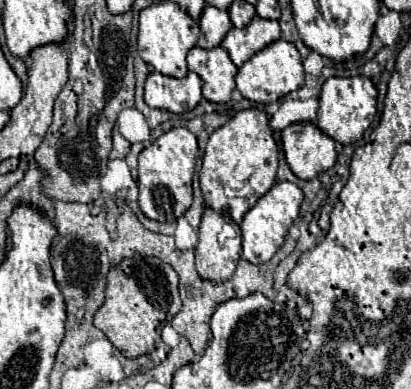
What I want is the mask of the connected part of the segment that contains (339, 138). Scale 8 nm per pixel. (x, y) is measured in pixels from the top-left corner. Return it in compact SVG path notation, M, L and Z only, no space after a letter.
M330 77L322 85L316 125L320 125L320 129L324 129L324 133L328 133L328 137L340 145L356 143L362 139L376 115L376 95L376 85L368 77Z

